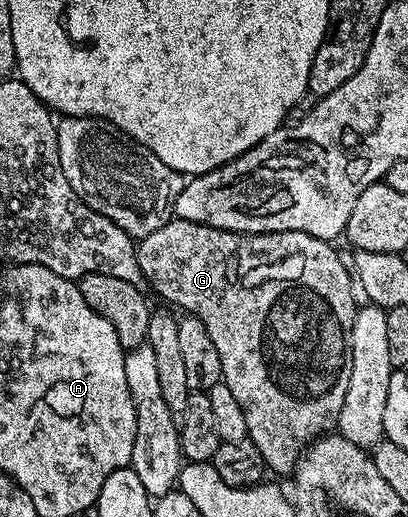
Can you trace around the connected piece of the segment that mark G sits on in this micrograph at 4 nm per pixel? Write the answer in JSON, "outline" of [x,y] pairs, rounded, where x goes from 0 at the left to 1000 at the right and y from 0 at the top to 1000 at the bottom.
{"outline":[[[426,420],[422,429],[400,433],[400,441],[390,441],[390,449],[370,449],[360,458],[343,462],[333,470],[336,501],[341,503],[341,518],[346,520],[346,536],[358,547],[368,545],[375,551],[375,561],[395,576],[407,576],[414,584],[426,584],[434,592],[446,592],[453,598],[456,609],[498,619],[498,627],[507,627],[507,642],[517,648],[517,660],[527,663],[527,675],[537,679],[537,704],[542,706],[542,727],[556,743],[556,750],[566,750],[566,758],[576,764],[576,774],[586,774],[586,789],[596,789],[596,807],[605,810],[605,843],[625,859],[625,867],[635,867],[635,882],[645,882],[652,903],[662,911],[669,909],[679,917],[716,919],[728,907],[728,896],[743,876],[743,865],[750,859],[765,857],[770,851],[809,838],[824,826],[831,812],[831,797],[841,797],[841,766],[850,766],[850,735],[855,733],[855,710],[850,694],[855,689],[855,636],[865,625],[865,611],[875,605],[877,586],[865,586],[865,553],[870,561],[870,545],[860,536],[860,522],[853,513],[836,509],[836,499],[814,484],[809,470],[792,460],[772,456],[752,456],[752,449],[654,449],[652,453],[588,453],[586,449],[566,449],[564,445],[539,445],[537,441],[517,441],[507,433],[488,433],[468,426],[449,426],[439,420]]]}

